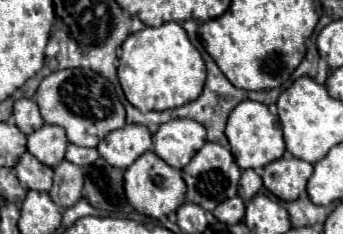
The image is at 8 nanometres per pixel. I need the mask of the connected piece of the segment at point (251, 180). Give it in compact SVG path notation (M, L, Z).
M244 169L242 171L242 177L240 177L238 195L244 201L250 201L256 193L260 193L260 189L262 189L262 177L254 169Z

